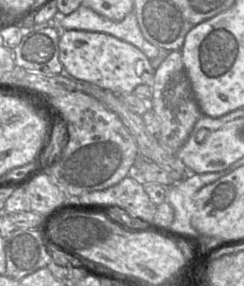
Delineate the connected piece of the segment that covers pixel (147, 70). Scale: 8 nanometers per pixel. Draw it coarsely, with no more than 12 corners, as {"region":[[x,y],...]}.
{"region":[[61,30],[76,81],[116,95],[152,85],[150,59],[110,34]]}

